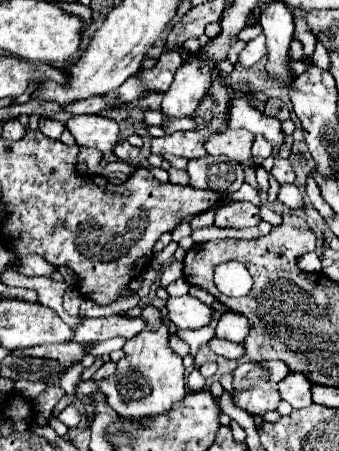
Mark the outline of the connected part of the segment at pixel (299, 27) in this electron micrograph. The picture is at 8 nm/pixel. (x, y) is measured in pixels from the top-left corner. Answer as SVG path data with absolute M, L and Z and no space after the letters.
M298 18L294 21L295 30L294 36L299 40L304 47L303 57L311 57L316 46L316 37L311 28L307 25L303 18Z

